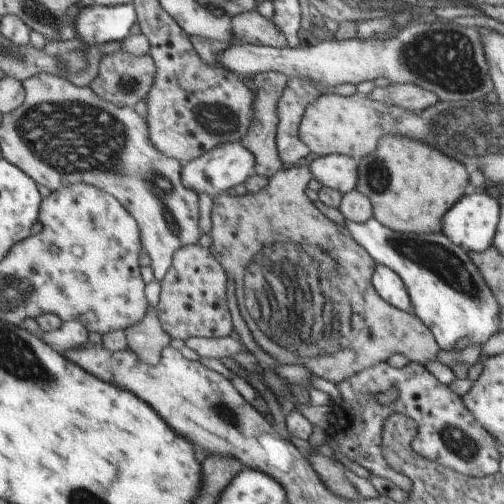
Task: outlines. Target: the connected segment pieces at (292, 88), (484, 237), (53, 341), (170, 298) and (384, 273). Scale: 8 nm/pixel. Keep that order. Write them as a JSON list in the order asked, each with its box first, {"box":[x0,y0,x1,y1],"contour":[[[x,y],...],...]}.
[{"box":[275,78,322,164],"contour":[[[291,78],[285,86],[283,95],[277,104],[277,131],[275,134],[275,143],[278,154],[284,164],[299,164],[308,161],[311,158],[310,149],[298,138],[301,116],[304,114],[305,108],[314,102],[322,92],[314,85],[310,84],[306,79]]]},{"box":[441,189,500,253],"contour":[[[471,189],[441,218],[441,233],[466,252],[481,253],[492,246],[500,214],[499,199],[483,189]]]},{"box":[38,319,88,353],"contour":[[[76,319],[63,321],[63,325],[58,330],[44,333],[40,331],[38,338],[49,344],[59,353],[76,350],[86,345],[88,341],[88,331]]]},{"box":[156,244,233,342],"contour":[[[200,244],[178,250],[168,276],[161,282],[156,312],[162,326],[171,336],[185,342],[189,338],[222,338],[233,330],[232,317],[226,303],[227,274],[210,248]]]},{"box":[371,264,415,312],"contour":[[[377,264],[371,281],[375,291],[386,303],[403,311],[415,312],[403,280],[390,267]]]}]

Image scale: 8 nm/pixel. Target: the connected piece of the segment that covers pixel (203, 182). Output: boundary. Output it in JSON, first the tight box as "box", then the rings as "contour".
{"box":[183,142,256,199],"contour":[[[242,142],[224,143],[204,153],[197,160],[184,164],[183,184],[191,191],[208,194],[213,199],[226,193],[228,188],[242,184],[246,178],[254,174],[254,164],[256,164],[256,156]]]}

